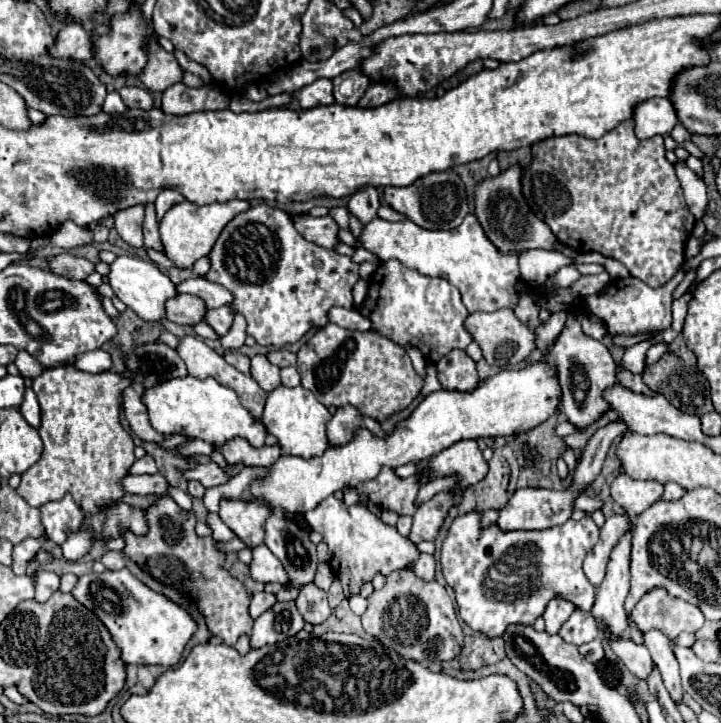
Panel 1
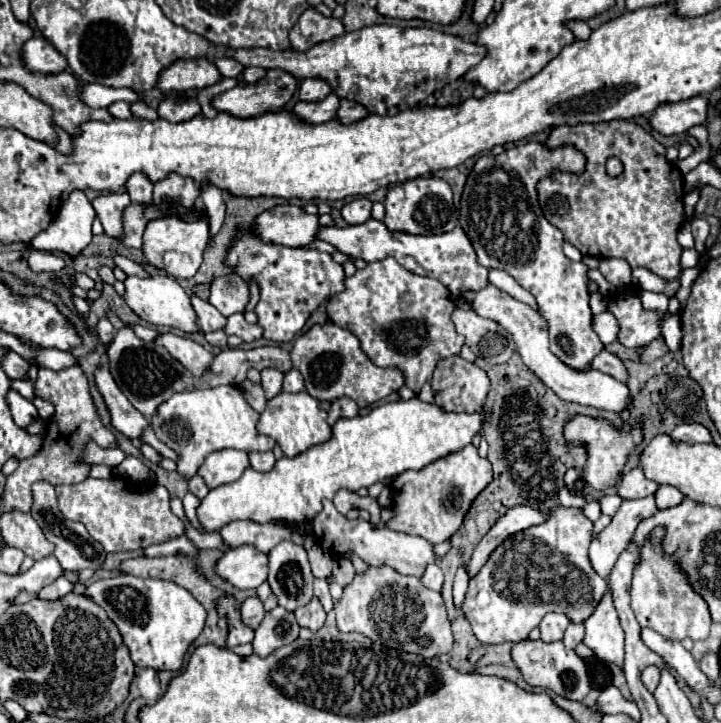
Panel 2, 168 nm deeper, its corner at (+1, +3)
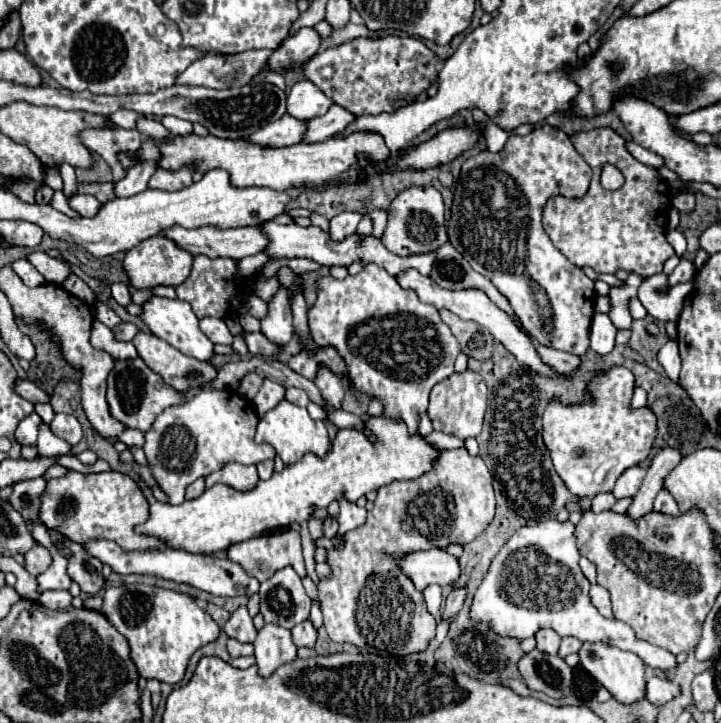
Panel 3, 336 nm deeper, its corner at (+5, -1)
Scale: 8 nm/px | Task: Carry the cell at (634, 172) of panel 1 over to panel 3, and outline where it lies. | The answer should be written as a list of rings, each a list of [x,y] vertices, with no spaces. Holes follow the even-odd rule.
[[[609,127],[593,129],[593,131],[579,131],[579,133],[573,133],[569,139],[575,145],[575,149],[583,155],[583,159],[589,163],[589,167],[593,169],[593,179],[591,179],[591,185],[589,185],[587,193],[579,199],[567,199],[563,195],[555,195],[547,201],[547,205],[543,209],[543,227],[545,227],[547,235],[551,237],[553,245],[573,265],[577,265],[577,267],[589,265],[589,267],[595,269],[595,273],[615,273],[617,269],[625,269],[629,273],[639,273],[641,277],[661,273],[663,263],[669,257],[675,255],[673,247],[665,239],[665,235],[667,235],[667,217],[669,217],[669,211],[673,207],[673,193],[671,193],[667,181],[659,175],[657,169],[639,163],[629,153],[625,139]],[[605,163],[613,163],[625,175],[625,183],[623,183],[621,189],[605,191],[601,187],[599,175],[601,175],[601,167]]]

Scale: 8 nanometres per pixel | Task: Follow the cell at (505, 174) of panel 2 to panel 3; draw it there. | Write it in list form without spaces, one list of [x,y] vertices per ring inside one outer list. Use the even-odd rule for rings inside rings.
[[[543,125],[529,135],[511,135],[505,149],[499,153],[481,151],[467,159],[461,167],[461,177],[455,187],[455,201],[449,219],[449,243],[473,265],[475,271],[489,277],[493,285],[507,297],[523,329],[531,333],[541,345],[567,351],[573,355],[585,355],[589,349],[589,325],[593,317],[593,281],[581,267],[571,265],[567,257],[545,237],[541,225],[541,211],[551,195],[581,197],[591,181],[591,169],[585,159],[573,149],[569,135],[557,127]]]

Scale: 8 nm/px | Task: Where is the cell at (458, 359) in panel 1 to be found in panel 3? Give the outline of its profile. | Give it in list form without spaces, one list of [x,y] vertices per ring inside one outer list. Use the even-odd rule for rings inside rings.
[[[471,369],[463,373],[453,373],[447,379],[439,381],[431,391],[429,409],[427,409],[435,431],[451,433],[461,439],[477,437],[481,433],[485,411],[487,411],[487,385],[483,377]]]

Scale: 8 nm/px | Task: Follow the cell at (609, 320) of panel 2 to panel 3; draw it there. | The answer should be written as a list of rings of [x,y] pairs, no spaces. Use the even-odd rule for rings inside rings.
[[[595,313],[593,323],[591,323],[591,349],[597,351],[599,355],[607,355],[615,347],[615,335],[617,327],[611,323],[609,315],[605,313]]]

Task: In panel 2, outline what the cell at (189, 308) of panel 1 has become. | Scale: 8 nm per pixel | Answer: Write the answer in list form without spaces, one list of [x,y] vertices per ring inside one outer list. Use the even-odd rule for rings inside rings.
[[[191,297],[191,303],[193,303],[193,309],[197,313],[197,323],[203,329],[203,333],[217,331],[217,329],[225,327],[227,319],[221,313],[217,313],[217,309],[209,301],[201,301],[197,297]]]

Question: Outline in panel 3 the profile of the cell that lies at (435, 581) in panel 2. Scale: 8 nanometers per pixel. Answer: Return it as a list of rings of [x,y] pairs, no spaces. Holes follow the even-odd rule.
[[[429,585],[423,589],[423,597],[427,603],[429,613],[433,613],[435,617],[439,617],[439,609],[441,609],[441,587],[439,585]]]

